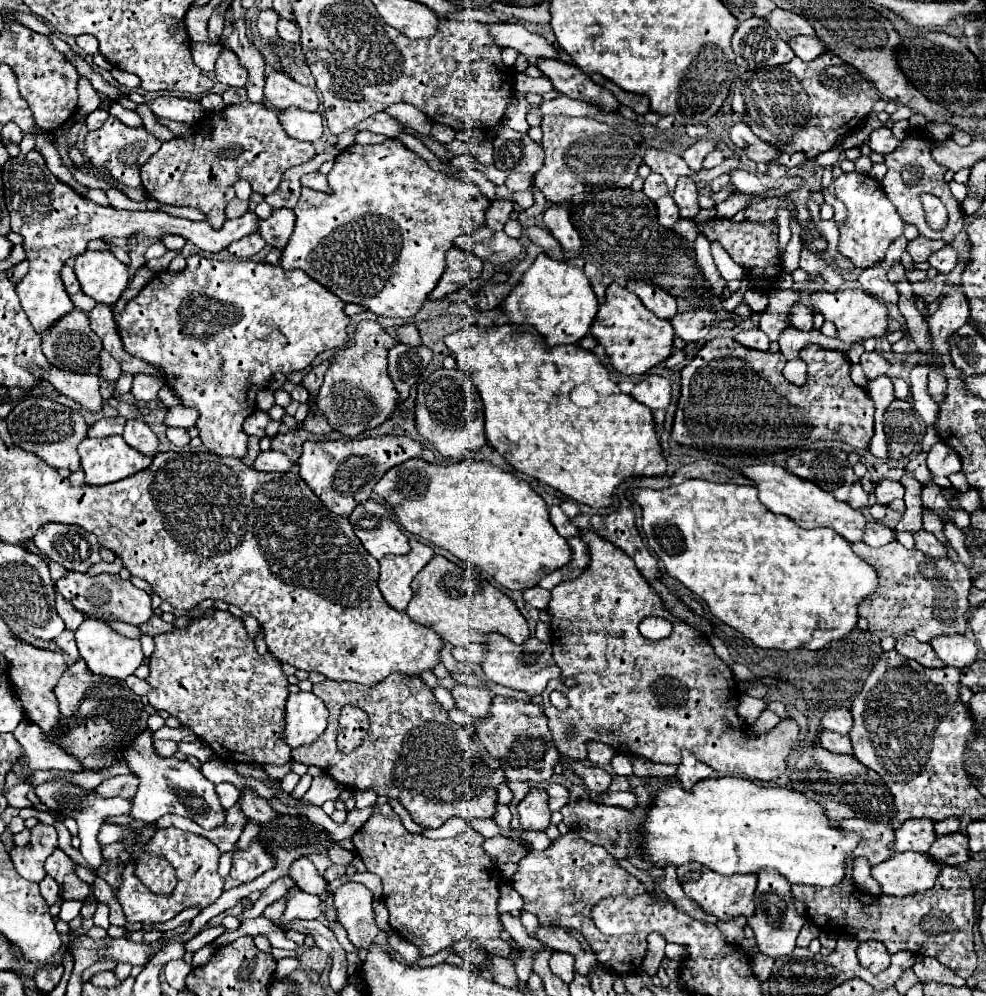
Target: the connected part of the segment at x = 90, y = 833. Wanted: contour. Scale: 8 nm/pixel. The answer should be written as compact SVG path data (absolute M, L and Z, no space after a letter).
M53 780L47 784L41 784L35 788L37 796L41 798L41 802L51 808L51 810L59 810L63 816L71 816L77 820L79 826L79 838L81 838L81 854L87 860L87 864L91 864L93 868L99 868L103 862L101 856L101 846L97 842L97 832L101 828L101 822L105 816L115 816L115 814L129 814L133 808L133 800L125 800L125 798L97 798L91 794L85 794L85 790L81 790L79 786L73 786L65 780Z

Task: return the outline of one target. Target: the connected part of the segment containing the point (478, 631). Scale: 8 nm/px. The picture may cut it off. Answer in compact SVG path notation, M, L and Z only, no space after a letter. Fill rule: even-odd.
M433 556L433 560L415 576L413 598L405 610L413 622L433 628L453 646L465 646L471 642L485 642L491 632L499 632L523 644L529 640L529 626L515 602L491 586L487 580L475 580L473 568L463 568L449 562L445 556Z

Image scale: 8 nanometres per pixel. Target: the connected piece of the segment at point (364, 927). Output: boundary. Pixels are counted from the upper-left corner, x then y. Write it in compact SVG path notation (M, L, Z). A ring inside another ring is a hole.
M349 882L333 892L333 906L349 940L359 948L367 948L379 934L373 912L373 894L363 884Z

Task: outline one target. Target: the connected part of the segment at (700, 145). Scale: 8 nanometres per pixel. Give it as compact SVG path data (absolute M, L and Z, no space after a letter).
M713 138L699 140L699 142L695 142L693 146L689 146L681 156L683 156L683 160L687 162L687 166L689 166L691 170L701 170L703 158L705 158L709 152L717 150L717 144L719 144L719 142L713 140Z

